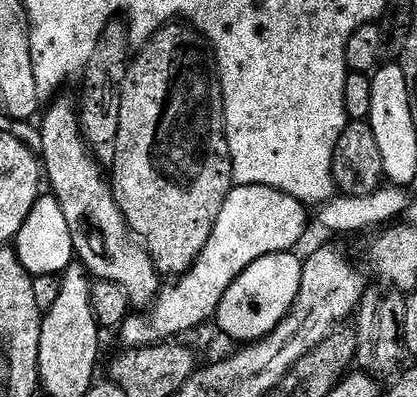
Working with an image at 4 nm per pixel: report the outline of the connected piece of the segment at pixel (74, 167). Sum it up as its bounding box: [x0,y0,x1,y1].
[39,96,163,307]

